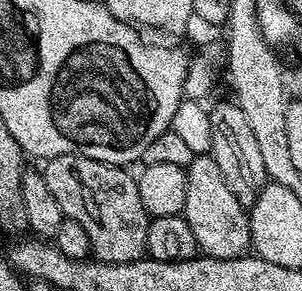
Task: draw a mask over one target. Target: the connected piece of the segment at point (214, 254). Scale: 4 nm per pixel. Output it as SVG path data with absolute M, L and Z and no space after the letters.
M196 155L185 170L187 184L182 217L189 229L193 229L193 237L197 237L200 252L209 259L236 259L248 254L252 250L248 208L243 207L237 197L233 197L233 191L226 184L220 166L212 155Z

